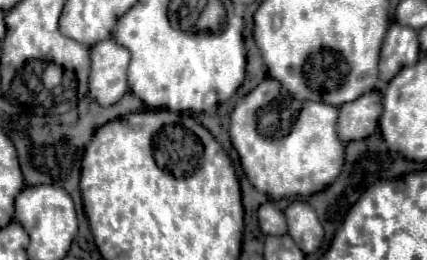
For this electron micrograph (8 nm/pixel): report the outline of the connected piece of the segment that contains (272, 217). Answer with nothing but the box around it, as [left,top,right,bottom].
[258,203,286,235]

